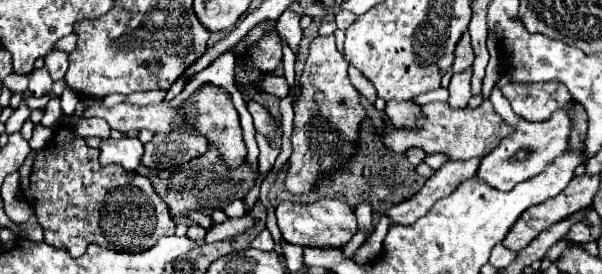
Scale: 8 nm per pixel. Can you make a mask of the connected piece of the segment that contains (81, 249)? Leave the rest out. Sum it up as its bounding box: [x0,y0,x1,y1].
[19,105,175,257]

